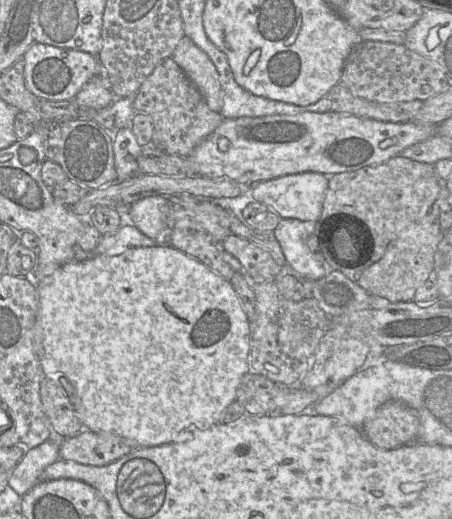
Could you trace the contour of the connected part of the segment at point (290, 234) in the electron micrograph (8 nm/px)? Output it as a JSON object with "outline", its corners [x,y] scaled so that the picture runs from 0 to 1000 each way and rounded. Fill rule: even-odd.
{"outline":[[[622,420],[604,447],[644,520],[690,539],[710,538],[735,522],[726,509],[715,511],[695,495],[681,474],[684,430]]]}

